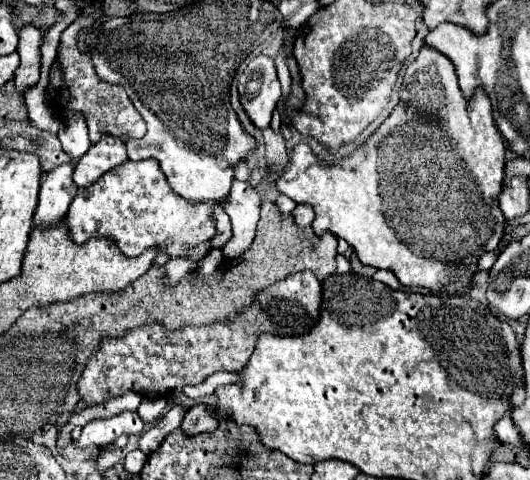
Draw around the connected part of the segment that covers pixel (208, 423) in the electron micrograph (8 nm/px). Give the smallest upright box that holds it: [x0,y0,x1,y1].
[181,406,217,434]

